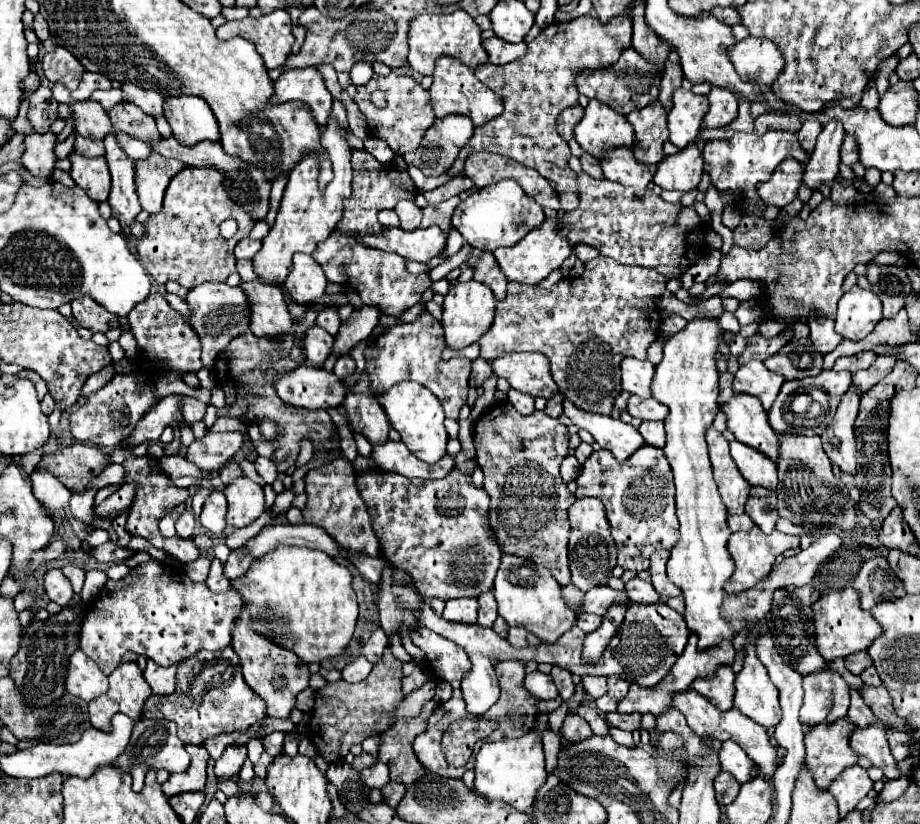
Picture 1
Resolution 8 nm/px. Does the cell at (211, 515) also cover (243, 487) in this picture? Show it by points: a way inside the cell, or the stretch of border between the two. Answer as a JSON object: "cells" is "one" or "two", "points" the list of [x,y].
{"cells":"two","points":[[223,490],[223,493],[225,494],[225,497],[228,501],[228,511],[226,514],[226,522],[228,528]]}

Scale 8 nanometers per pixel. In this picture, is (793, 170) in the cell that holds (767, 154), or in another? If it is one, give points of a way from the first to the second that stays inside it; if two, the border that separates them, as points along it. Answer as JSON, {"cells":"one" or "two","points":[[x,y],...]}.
{"cells":"two","points":[[766,206],[760,200],[758,184],[769,181],[781,161],[793,158],[799,161],[799,163],[804,164]]}

